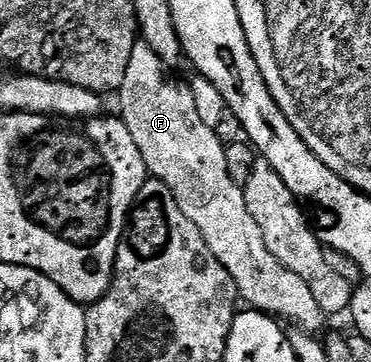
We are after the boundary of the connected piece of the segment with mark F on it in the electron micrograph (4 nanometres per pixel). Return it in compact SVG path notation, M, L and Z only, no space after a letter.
M140 40L135 44L131 52L131 61L127 64L127 76L123 76L123 84L119 91L121 97L121 111L119 117L121 122L131 132L131 140L135 140L135 145L139 148L139 156L143 156L143 164L150 175L153 174L162 182L164 189L179 204L183 216L199 228L199 236L207 240L207 248L215 252L215 260L227 268L231 280L235 280L237 293L242 303L248 304L252 309L268 314L290 327L303 330L307 334L316 335L317 330L321 330L327 322L327 316L319 308L319 300L315 300L315 295L311 288L307 288L307 283L300 276L295 276L263 244L263 232L259 232L259 224L247 212L247 200L242 187L231 180L227 173L227 156L225 155L226 143L221 142L217 135L218 131L212 126L203 124L203 119L199 117L199 112L195 109L195 96L189 91L188 85L172 82L165 78L167 67L147 43Z

